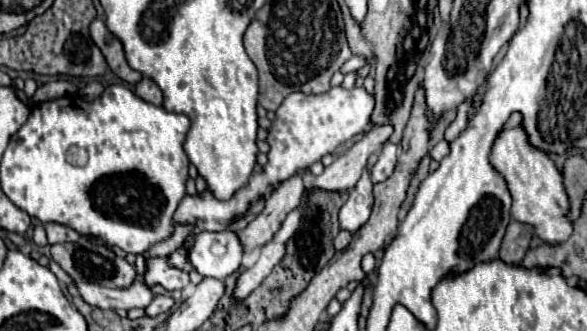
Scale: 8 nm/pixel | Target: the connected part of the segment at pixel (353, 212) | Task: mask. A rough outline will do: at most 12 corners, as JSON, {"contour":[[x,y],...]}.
{"contour":[[365,169],[339,211],[343,231],[357,233],[371,215],[373,183]]}

